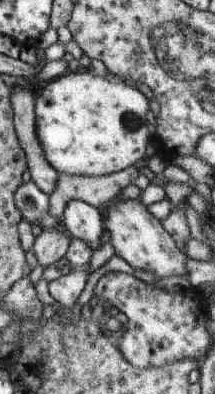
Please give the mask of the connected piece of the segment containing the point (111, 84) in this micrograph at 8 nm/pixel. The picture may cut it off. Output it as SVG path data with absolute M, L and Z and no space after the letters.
M67 70L60 76L53 78L43 84L37 85L34 91L35 97L33 101L33 111L35 115L35 137L39 141L39 147L43 151L43 159L47 161L47 165L53 167L59 175L71 175L71 176L87 176L87 177L101 177L101 175L111 175L111 173L118 173L127 167L130 167L135 162L145 158L145 149L147 149L147 139L149 139L149 133L152 131L147 122L147 111L149 111L149 101L145 98L143 93L140 93L133 85L125 83L125 81L112 76L111 74L104 75L91 75L87 71L79 73L76 71Z

